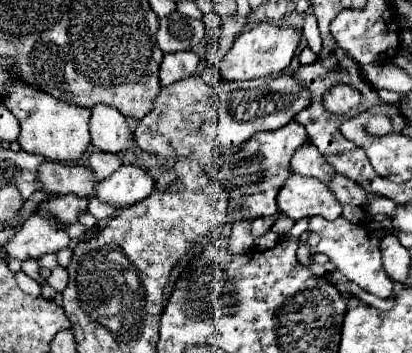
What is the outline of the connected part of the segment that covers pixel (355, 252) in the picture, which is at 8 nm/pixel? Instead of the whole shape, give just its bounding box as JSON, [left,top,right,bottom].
[309,215,393,299]

